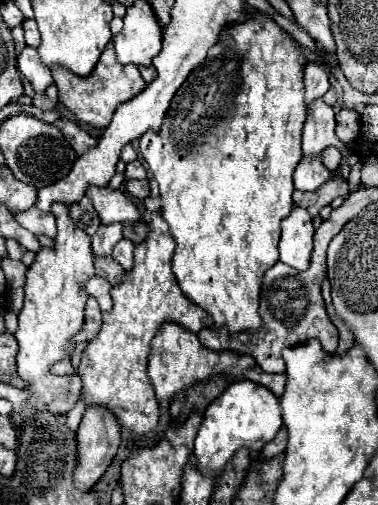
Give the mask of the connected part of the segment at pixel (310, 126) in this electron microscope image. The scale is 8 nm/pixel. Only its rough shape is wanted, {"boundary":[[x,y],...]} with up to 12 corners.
{"boundary":[[322,98],[308,104],[302,130],[304,156],[338,148],[342,164],[352,154],[338,140],[332,106]]}

